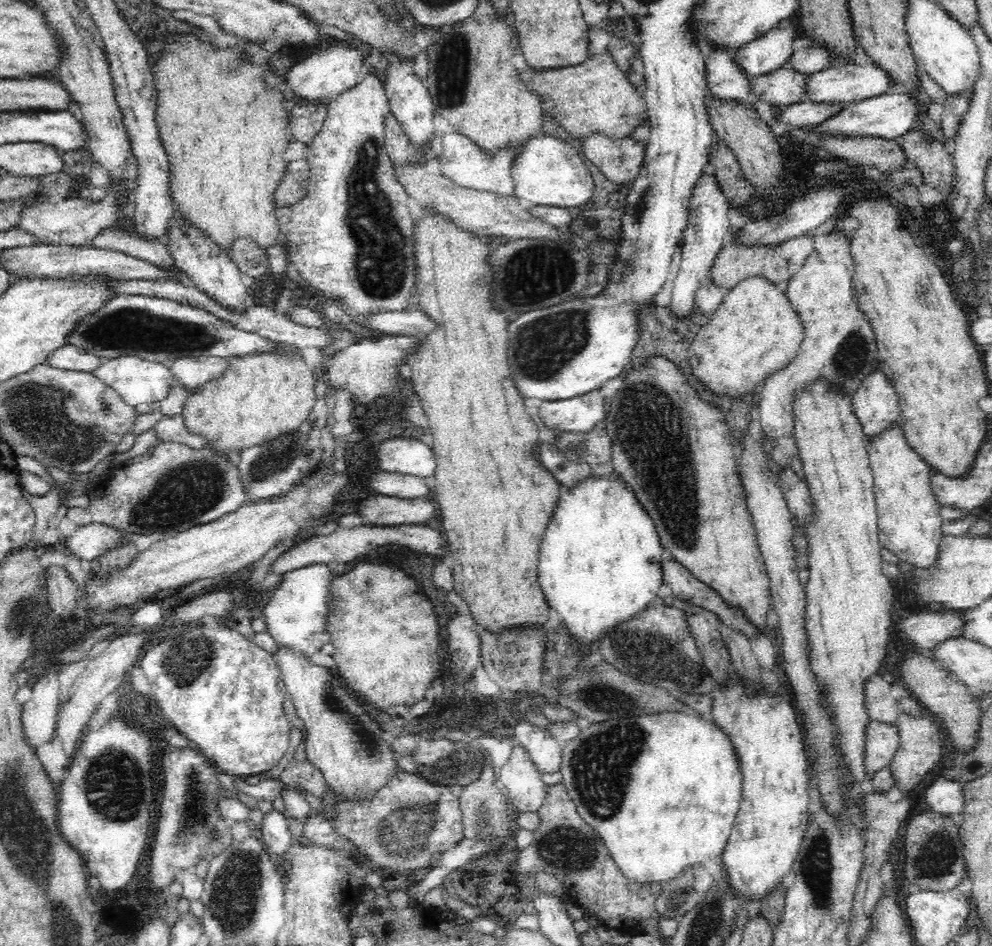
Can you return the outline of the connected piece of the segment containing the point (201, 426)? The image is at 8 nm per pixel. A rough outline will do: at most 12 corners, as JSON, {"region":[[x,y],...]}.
{"region":[[302,347],[227,356],[189,393],[220,451],[299,427],[322,378]]}

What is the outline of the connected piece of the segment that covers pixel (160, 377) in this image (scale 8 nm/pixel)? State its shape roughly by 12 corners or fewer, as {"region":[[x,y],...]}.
{"region":[[99,357],[91,373],[133,407],[178,384],[164,363]]}

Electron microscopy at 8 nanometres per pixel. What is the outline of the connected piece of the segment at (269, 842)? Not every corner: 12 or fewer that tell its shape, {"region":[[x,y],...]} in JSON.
{"region":[[287,812],[263,814],[259,835],[281,858],[292,841]]}

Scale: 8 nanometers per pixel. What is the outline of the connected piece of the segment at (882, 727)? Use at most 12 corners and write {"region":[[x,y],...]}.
{"region":[[871,720],[866,767],[888,767],[900,745],[897,724]]}

